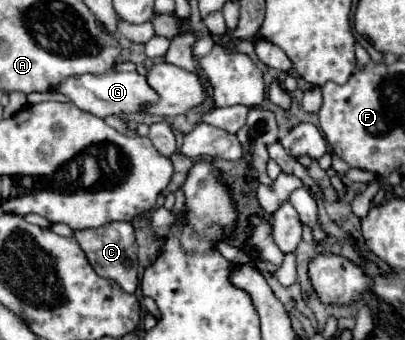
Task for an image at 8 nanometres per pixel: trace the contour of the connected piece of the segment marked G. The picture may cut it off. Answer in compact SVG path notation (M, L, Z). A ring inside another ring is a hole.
M110 69L104 75L80 75L66 79L60 83L60 87L54 87L54 91L66 95L70 103L74 103L78 109L92 113L96 117L108 117L108 115L122 115L122 113L136 113L142 109L144 103L152 103L158 99L158 95L148 87L146 77L138 75L136 71L116 71Z

